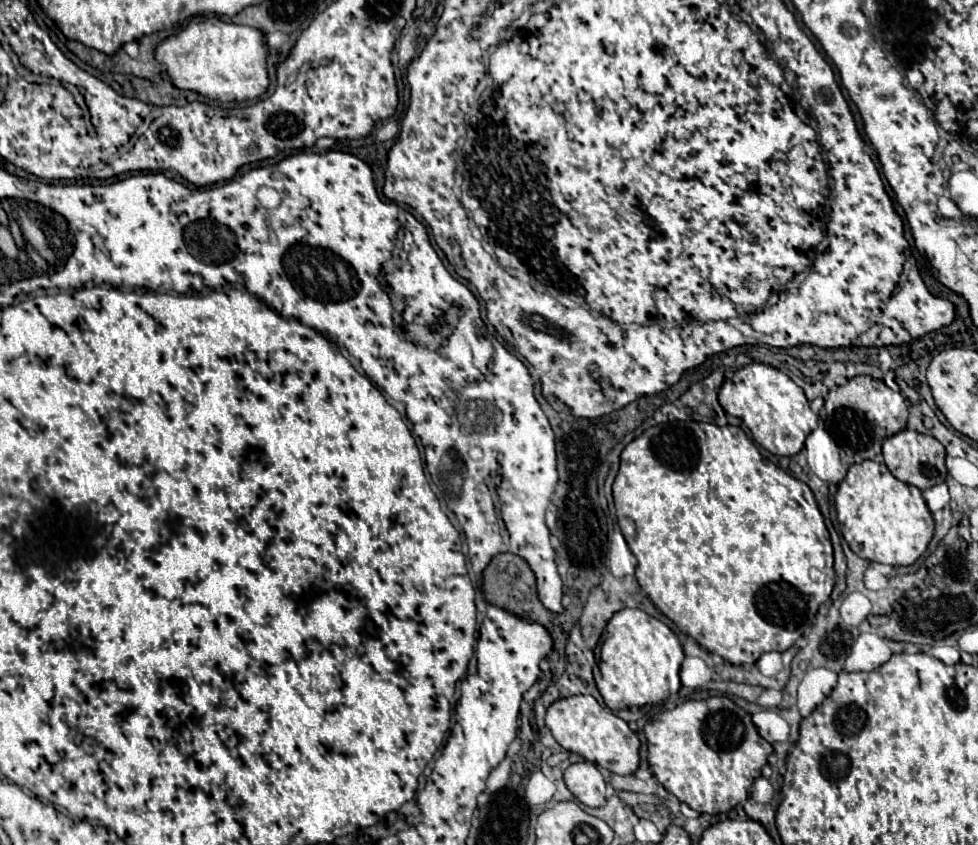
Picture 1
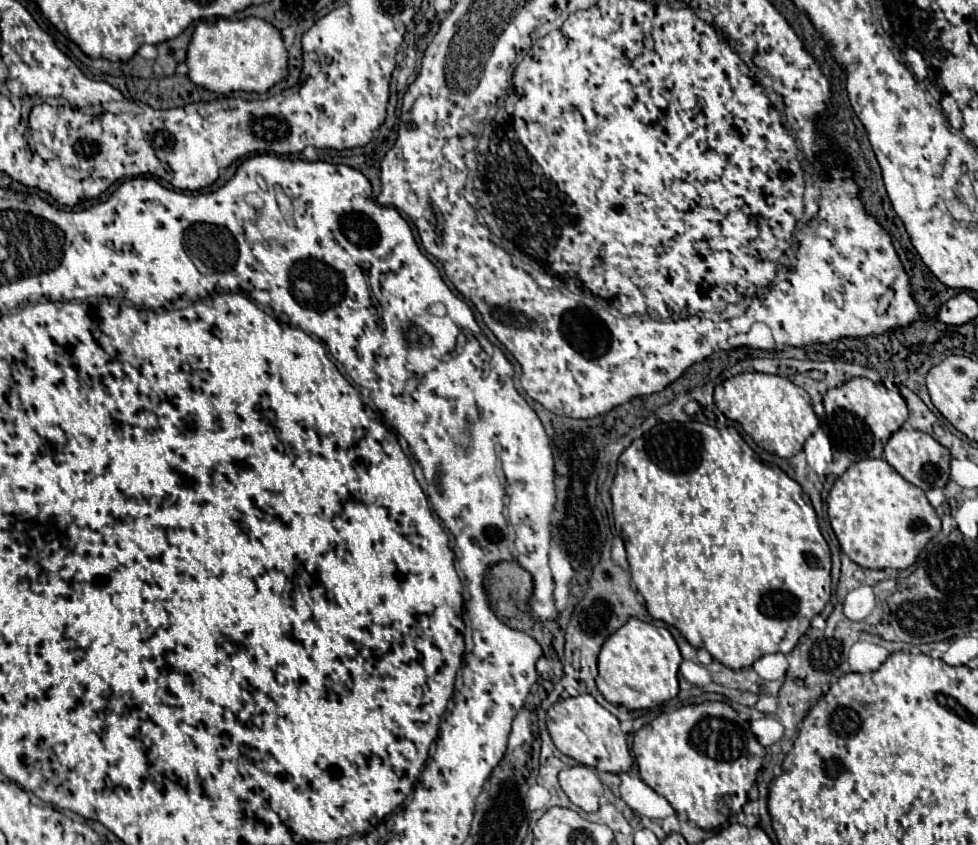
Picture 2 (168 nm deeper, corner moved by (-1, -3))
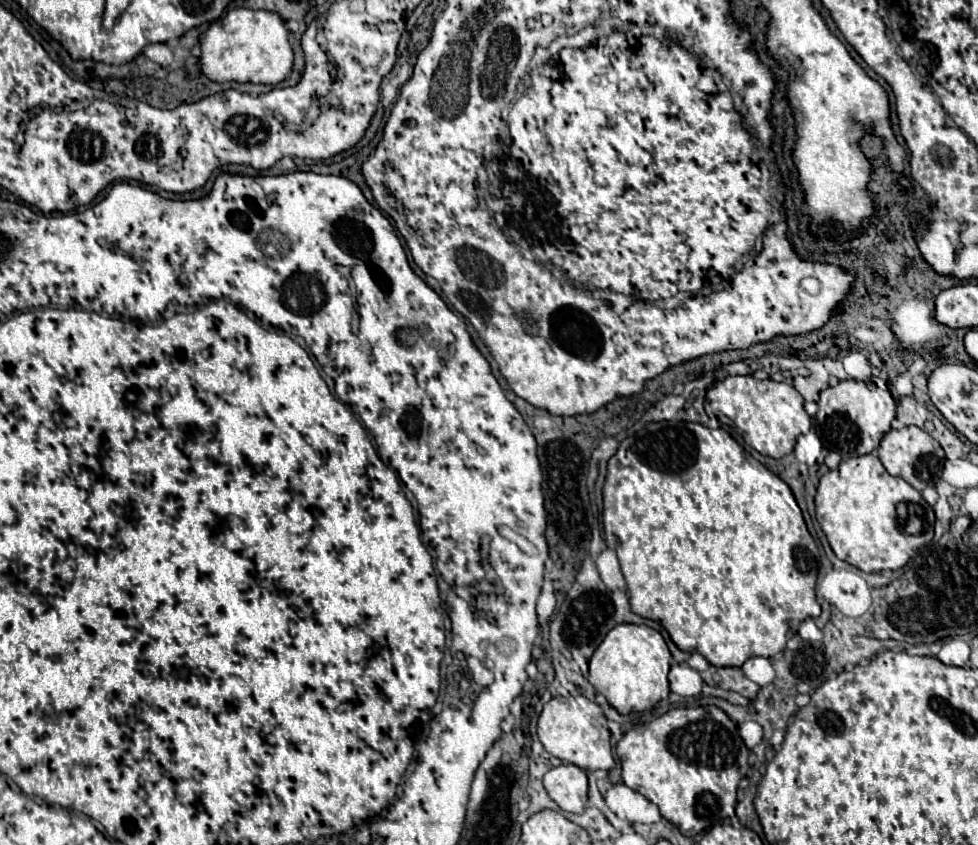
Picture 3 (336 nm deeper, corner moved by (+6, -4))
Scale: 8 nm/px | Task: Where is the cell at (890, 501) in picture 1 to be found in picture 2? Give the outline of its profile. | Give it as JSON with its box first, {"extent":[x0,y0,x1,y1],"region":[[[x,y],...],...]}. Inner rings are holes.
{"extent":[827,459,941,569],"region":[[[861,459],[835,479],[827,497],[827,515],[843,553],[865,569],[907,569],[917,561],[919,551],[941,531],[941,519],[925,497],[925,491],[905,481],[883,459]]]}

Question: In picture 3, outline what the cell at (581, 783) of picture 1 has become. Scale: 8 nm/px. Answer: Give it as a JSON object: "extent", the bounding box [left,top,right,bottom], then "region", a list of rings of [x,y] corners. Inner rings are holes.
{"extent":[544,764,588,812],"region":[[[560,764],[552,768],[544,776],[544,788],[564,812],[584,812],[588,802],[588,778],[582,768],[574,764]]]}

